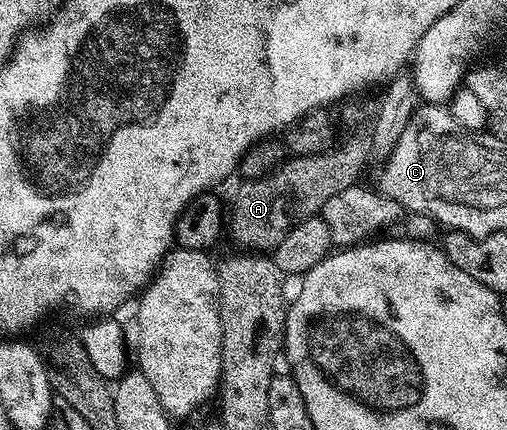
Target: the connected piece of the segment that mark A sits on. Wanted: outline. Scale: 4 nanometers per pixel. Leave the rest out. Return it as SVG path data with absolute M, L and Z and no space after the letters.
M346 102L341 105L342 108L342 122L340 118L340 124L342 124L346 129L341 129L340 139L328 149L325 149L323 152L308 154L307 156L298 156L291 155L289 158L282 161L282 165L276 169L274 172L269 172L267 176L261 176L259 180L242 180L239 183L239 188L234 192L234 205L229 205L228 208L228 236L231 236L232 239L235 240L239 245L237 246L242 250L253 250L258 254L266 254L269 253L278 243L280 242L280 238L284 238L284 234L288 234L288 230L292 230L292 226L294 224L299 224L301 220L304 218L308 218L309 216L319 215L322 211L322 207L324 206L324 202L328 202L328 198L332 198L332 194L340 194L340 190L348 190L352 185L359 183L360 177L358 175L362 172L362 166L365 164L366 159L369 156L372 156L372 149L374 146L374 130L371 124L372 120L372 112L365 108L362 104L350 104L354 102Z

